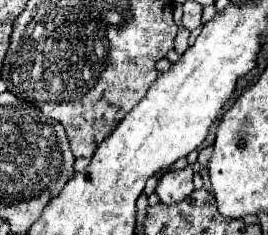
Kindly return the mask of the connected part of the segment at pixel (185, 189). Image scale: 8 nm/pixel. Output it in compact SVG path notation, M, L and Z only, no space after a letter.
M187 166L183 170L163 174L155 192L163 204L177 204L185 200L193 192L193 168Z

